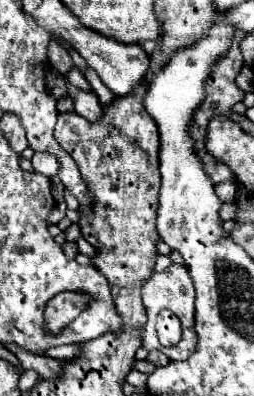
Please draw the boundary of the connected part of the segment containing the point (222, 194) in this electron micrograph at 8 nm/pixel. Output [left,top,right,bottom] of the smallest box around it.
[215,181,237,202]

